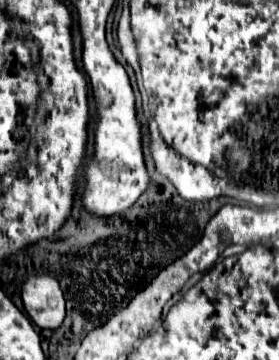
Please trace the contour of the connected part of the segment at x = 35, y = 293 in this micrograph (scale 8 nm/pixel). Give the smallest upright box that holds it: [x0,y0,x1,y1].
[22,275,66,329]

